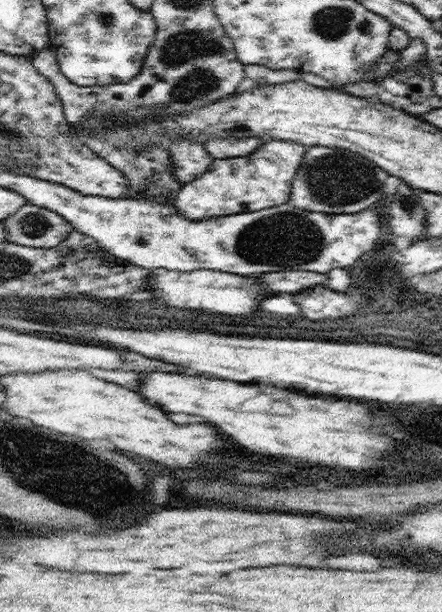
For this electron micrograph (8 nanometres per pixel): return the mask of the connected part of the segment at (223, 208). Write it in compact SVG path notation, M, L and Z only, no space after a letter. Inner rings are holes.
M268 139L248 155L213 158L202 175L182 185L174 203L177 212L188 220L198 221L282 205L290 199L291 185L306 149L294 141Z

